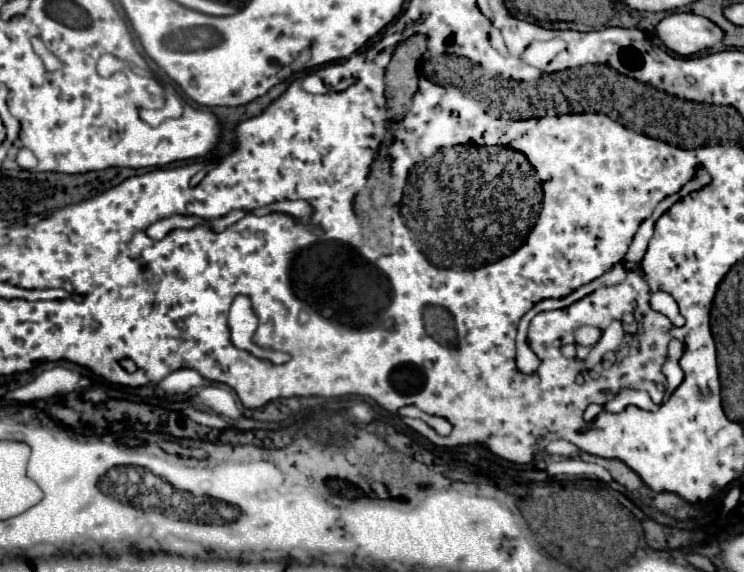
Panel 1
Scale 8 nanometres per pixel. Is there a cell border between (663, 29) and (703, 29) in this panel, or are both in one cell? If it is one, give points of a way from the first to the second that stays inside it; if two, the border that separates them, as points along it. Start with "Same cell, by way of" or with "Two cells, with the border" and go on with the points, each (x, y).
Same cell, by way of (683, 31)

